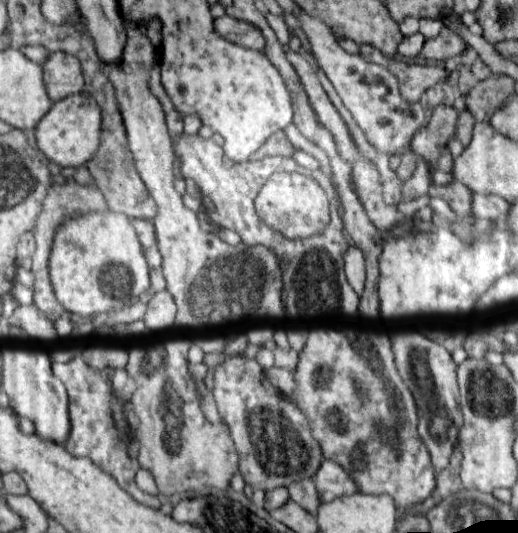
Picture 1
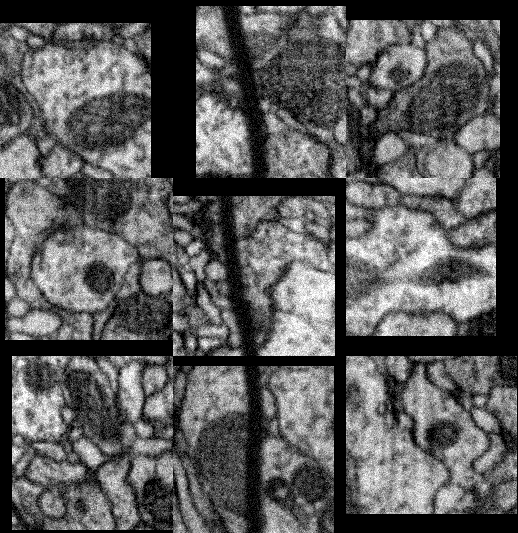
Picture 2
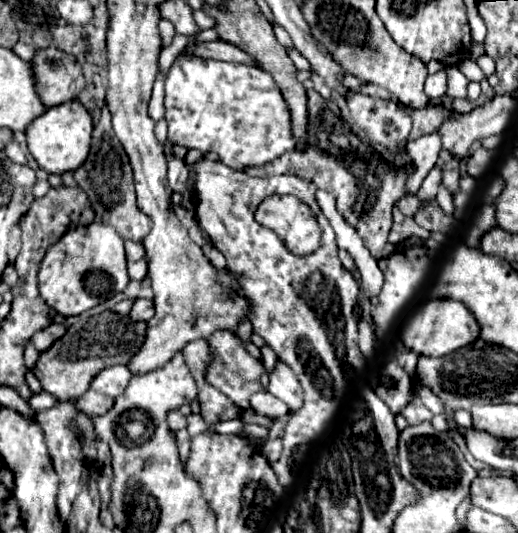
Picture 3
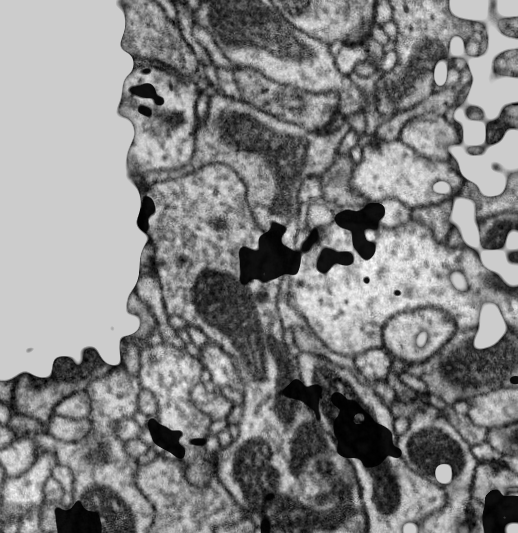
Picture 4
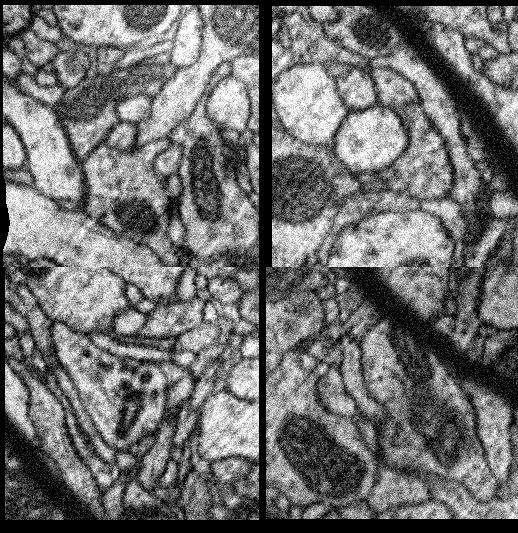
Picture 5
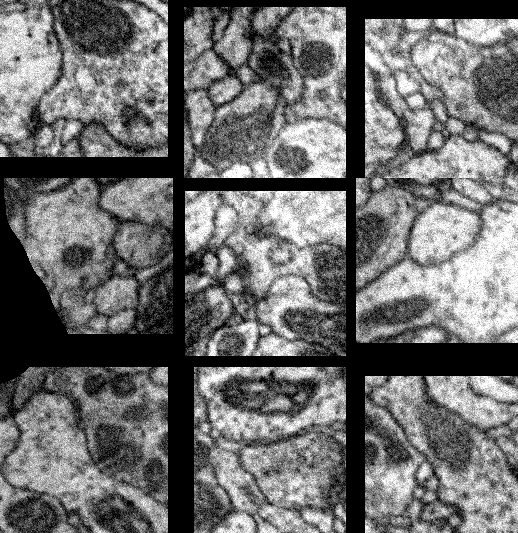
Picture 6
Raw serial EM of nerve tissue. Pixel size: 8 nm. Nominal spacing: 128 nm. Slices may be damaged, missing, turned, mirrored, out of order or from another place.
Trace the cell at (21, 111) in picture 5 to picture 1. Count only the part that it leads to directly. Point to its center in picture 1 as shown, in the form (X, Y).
(34, 391)

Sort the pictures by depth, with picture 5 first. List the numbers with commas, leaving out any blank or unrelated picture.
5, 1, 3, 4, 6, 2

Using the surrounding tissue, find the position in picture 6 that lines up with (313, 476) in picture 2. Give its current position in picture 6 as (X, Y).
(133, 468)

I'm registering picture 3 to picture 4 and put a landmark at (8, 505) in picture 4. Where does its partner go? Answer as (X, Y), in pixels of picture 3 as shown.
(41, 471)

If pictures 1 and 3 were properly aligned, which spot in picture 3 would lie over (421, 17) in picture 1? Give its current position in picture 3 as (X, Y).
(437, 62)

